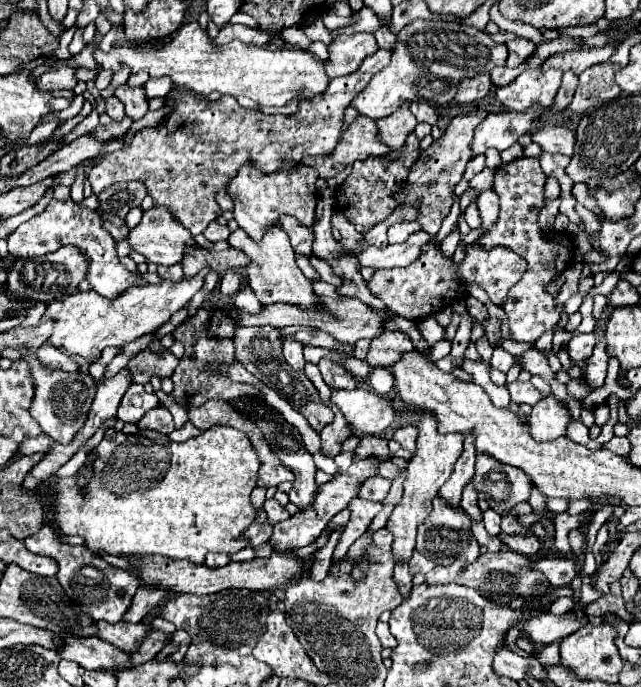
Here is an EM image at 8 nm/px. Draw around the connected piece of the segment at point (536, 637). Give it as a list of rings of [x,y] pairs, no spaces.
[[[542,613],[536,617],[530,617],[524,625],[528,639],[532,639],[536,645],[550,645],[552,641],[564,639],[578,629],[588,625],[588,617],[576,617],[574,613],[564,613],[564,615],[552,615],[552,613]]]

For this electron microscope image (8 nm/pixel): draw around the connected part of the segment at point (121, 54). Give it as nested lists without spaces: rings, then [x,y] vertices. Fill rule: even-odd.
[[[198,21],[182,25],[170,43],[158,45],[114,45],[110,53],[94,51],[94,59],[102,65],[102,69],[118,71],[124,63],[132,69],[132,73],[148,71],[150,77],[158,79],[168,75],[174,85],[188,85],[196,93],[212,93],[218,91],[222,95],[232,97],[250,97],[258,105],[288,105],[292,99],[314,99],[326,93],[330,77],[326,75],[326,61],[316,59],[310,51],[300,49],[266,49],[256,45],[246,45],[240,41],[232,41],[228,45],[216,45],[206,29],[200,27]]]

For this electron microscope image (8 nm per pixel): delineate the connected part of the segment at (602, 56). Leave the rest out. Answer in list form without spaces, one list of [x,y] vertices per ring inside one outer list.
[[[608,43],[600,49],[590,49],[590,51],[560,51],[560,53],[550,55],[542,63],[542,71],[548,67],[558,67],[560,71],[574,71],[576,75],[580,75],[584,69],[588,69],[596,63],[608,61],[608,57],[614,51],[616,51],[616,47],[612,43]]]

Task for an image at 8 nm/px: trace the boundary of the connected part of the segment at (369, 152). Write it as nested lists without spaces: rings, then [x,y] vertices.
[[[356,117],[348,131],[344,131],[334,153],[324,155],[324,165],[322,159],[314,157],[306,157],[306,163],[310,167],[316,167],[322,179],[330,179],[336,175],[334,163],[352,165],[354,161],[364,161],[368,157],[386,157],[388,153],[390,149],[378,139],[376,123],[370,117]]]

